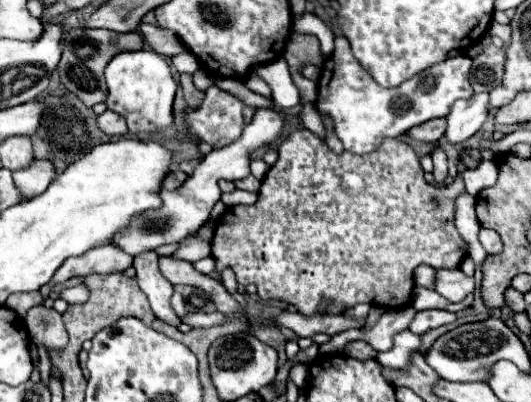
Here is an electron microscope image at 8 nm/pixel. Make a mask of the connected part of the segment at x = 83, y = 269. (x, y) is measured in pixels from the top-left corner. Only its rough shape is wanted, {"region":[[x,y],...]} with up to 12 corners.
{"region":[[114,245],[92,247],[72,257],[40,293],[54,283],[90,273],[110,275],[132,265],[132,257]]}

